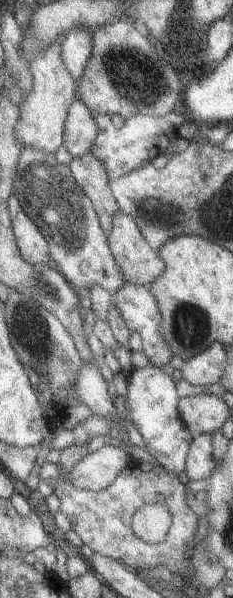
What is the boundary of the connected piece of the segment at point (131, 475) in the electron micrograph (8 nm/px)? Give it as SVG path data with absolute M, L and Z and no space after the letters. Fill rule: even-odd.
M73 444L62 449L57 466L61 470L61 478L57 484L51 486L51 494L57 496L59 500L59 511L71 522L73 530L87 545L93 553L110 557L115 561L124 562L127 566L135 568L153 568L155 566L167 566L173 568L179 560L187 558L187 544L193 543L197 532L198 516L193 514L187 504L185 504L185 490L183 484L178 480L175 472L170 472L163 468L151 468L149 471L142 470L138 464L127 465L121 472L117 481L108 488L101 491L91 491L90 489L79 489L69 482L67 476L71 468L78 464L88 454L87 444ZM179 494L179 500L183 498L183 524L171 524L171 532L168 532L163 542L147 544L139 540L131 528L131 520L135 512L148 503L165 503L167 497Z

